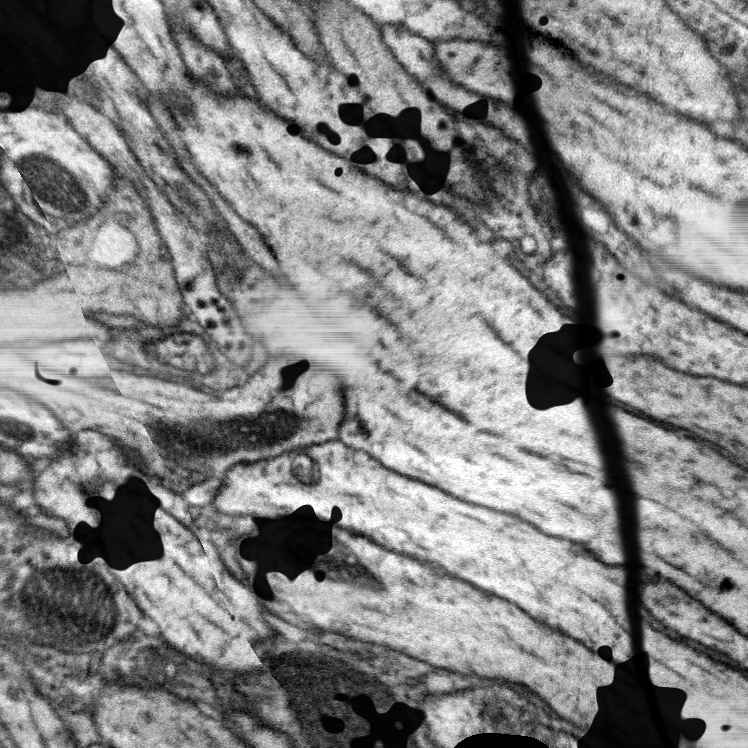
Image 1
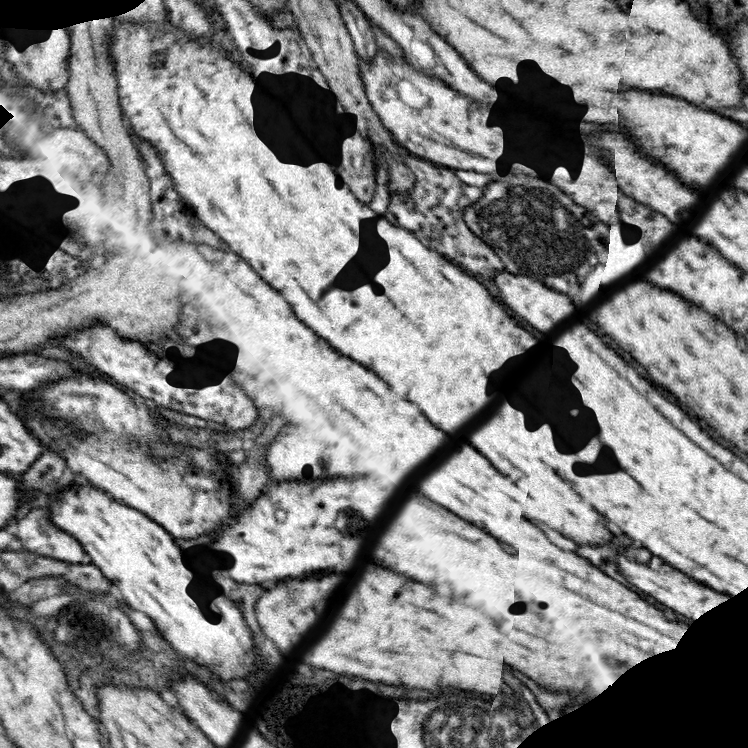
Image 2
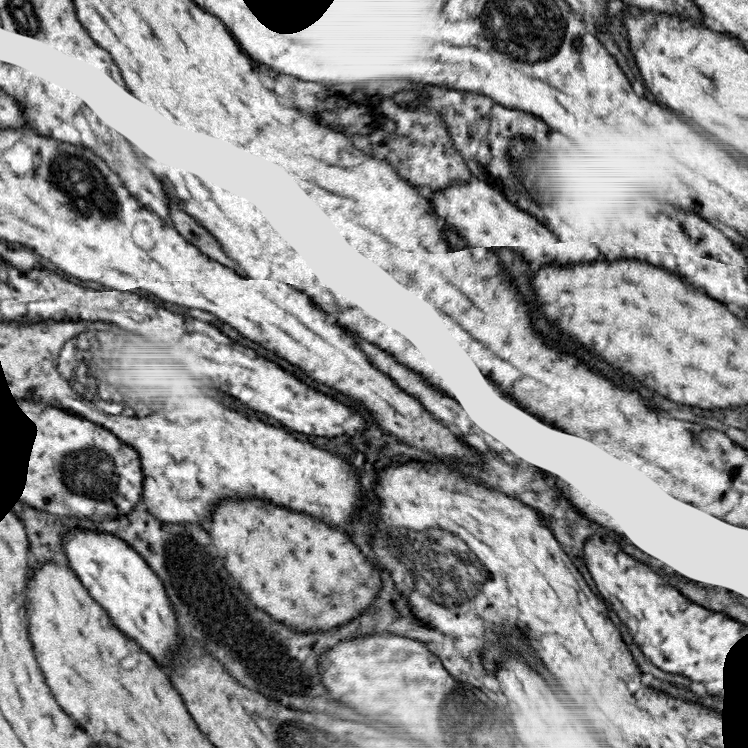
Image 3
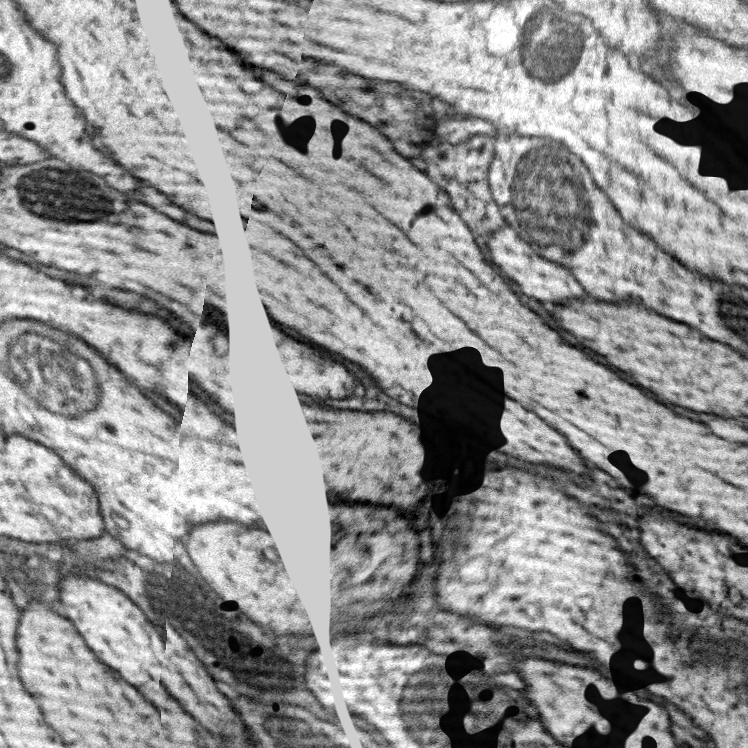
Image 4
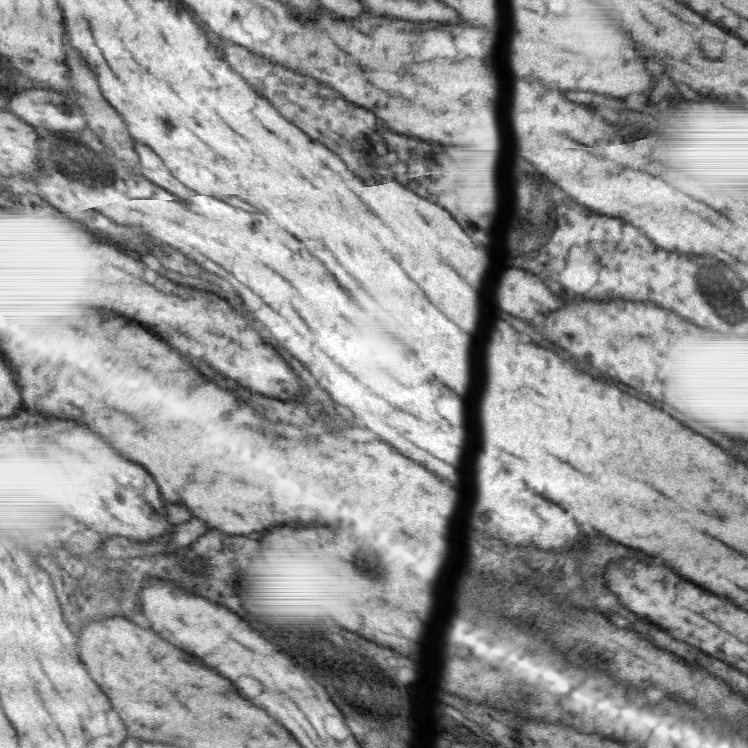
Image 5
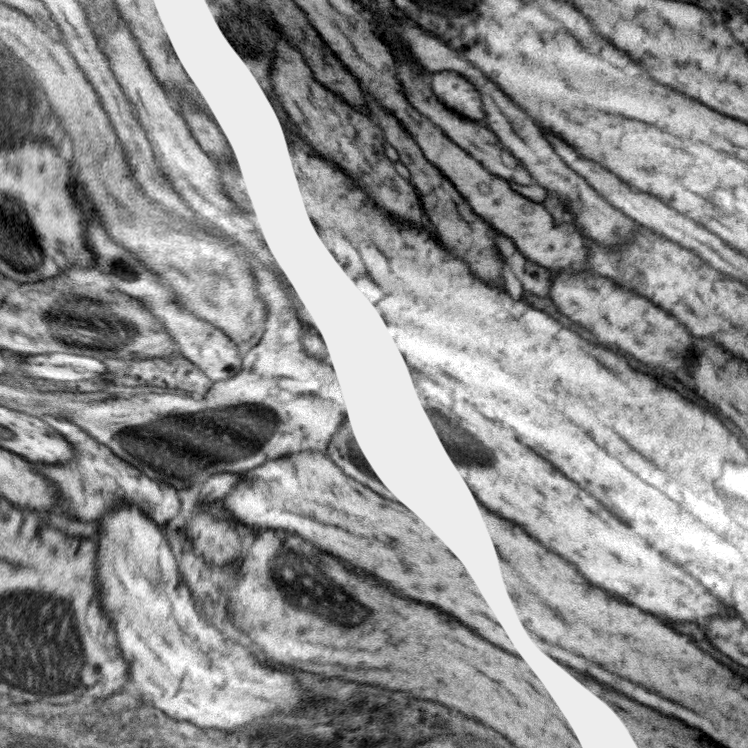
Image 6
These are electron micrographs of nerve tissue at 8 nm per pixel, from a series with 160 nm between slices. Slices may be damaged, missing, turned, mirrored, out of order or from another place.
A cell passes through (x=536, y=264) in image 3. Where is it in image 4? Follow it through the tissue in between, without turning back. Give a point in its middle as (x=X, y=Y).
(x=546, y=282)

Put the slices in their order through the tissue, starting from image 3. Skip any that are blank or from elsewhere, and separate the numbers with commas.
3, 4, 5, 2, 1, 6

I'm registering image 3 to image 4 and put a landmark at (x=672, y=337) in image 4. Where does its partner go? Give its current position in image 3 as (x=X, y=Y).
(x=701, y=315)

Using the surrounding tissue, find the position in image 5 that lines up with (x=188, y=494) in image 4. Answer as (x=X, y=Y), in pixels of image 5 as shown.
(x=254, y=484)

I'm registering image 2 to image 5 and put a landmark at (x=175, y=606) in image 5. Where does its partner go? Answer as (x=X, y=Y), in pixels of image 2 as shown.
(x=168, y=653)

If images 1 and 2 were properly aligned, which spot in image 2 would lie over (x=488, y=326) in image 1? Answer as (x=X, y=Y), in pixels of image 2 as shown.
(x=476, y=364)

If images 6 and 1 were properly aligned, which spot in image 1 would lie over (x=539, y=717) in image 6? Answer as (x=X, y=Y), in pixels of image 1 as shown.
(x=569, y=687)

